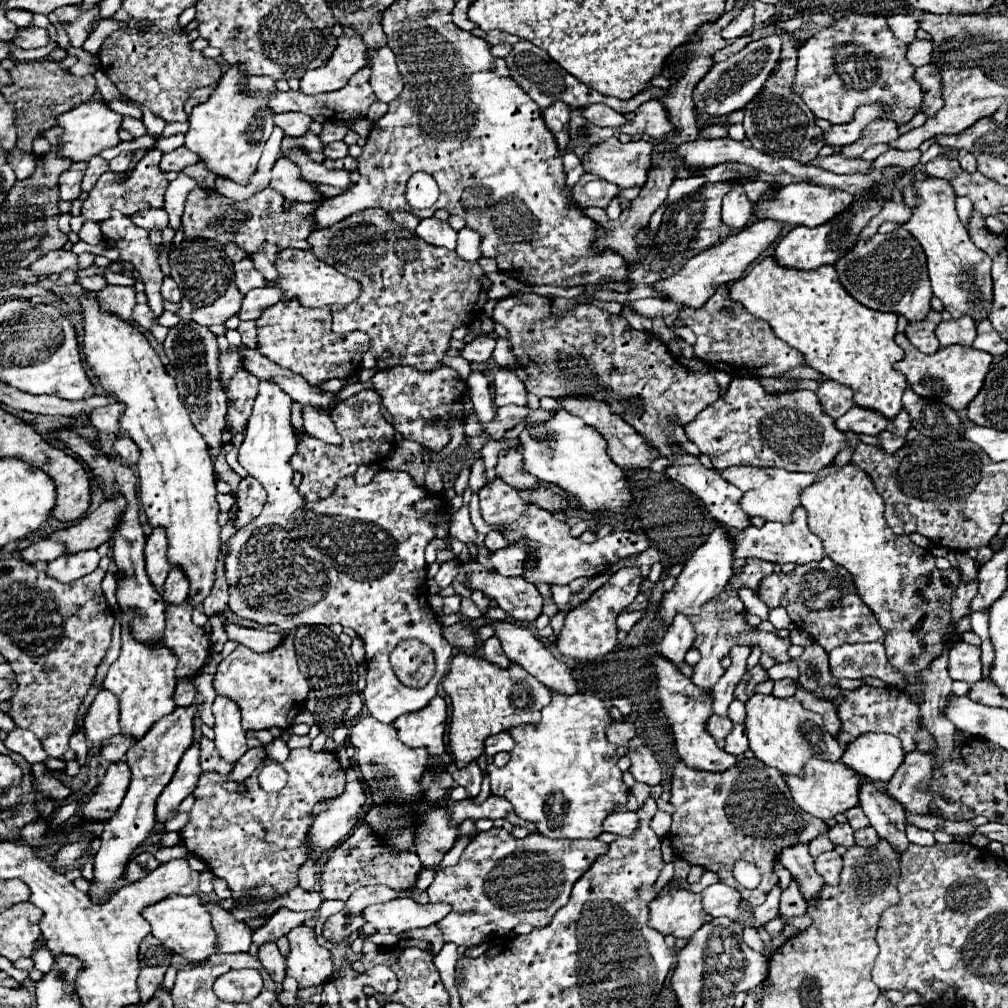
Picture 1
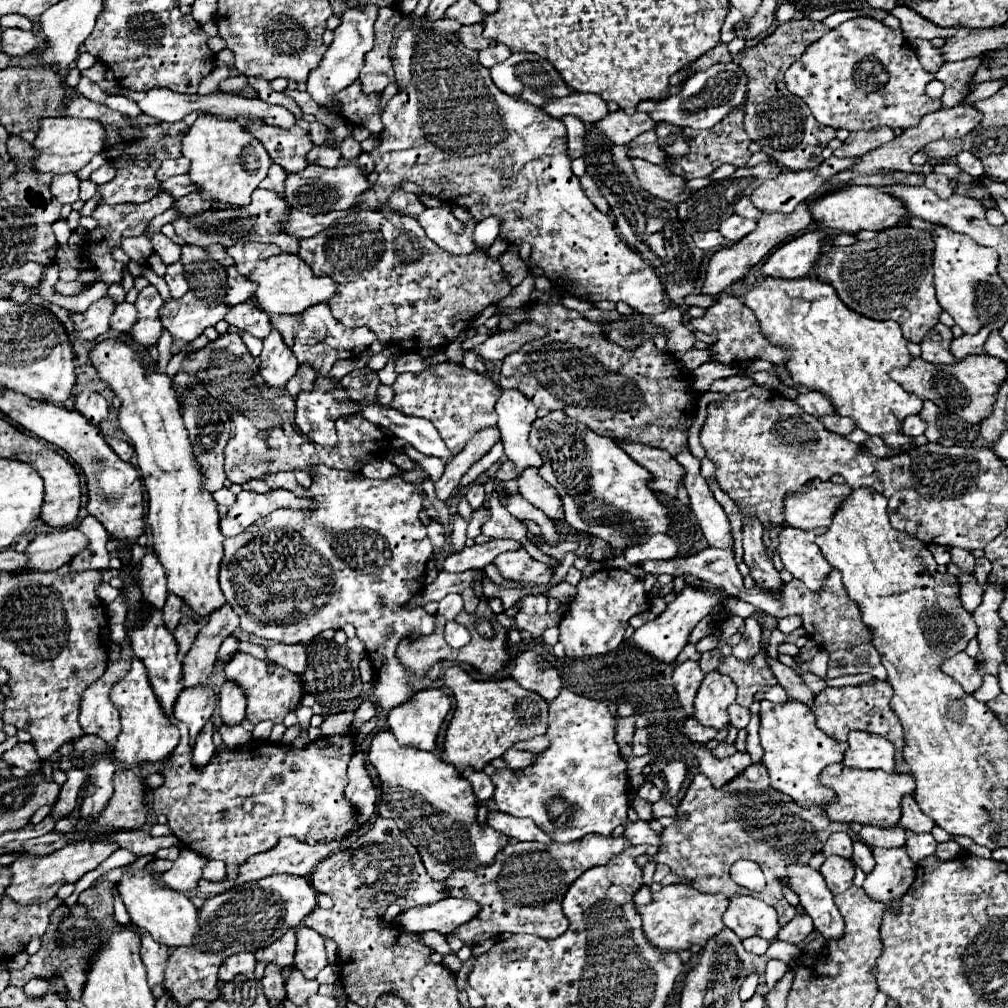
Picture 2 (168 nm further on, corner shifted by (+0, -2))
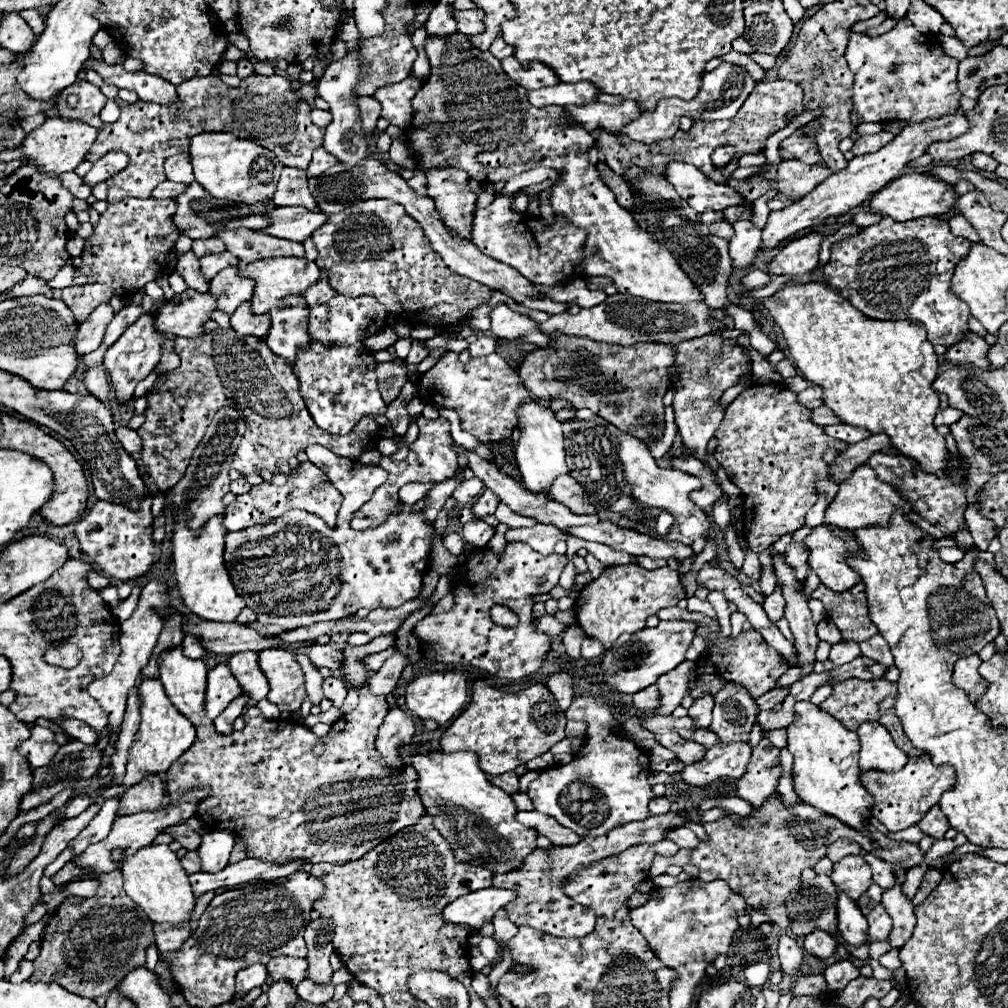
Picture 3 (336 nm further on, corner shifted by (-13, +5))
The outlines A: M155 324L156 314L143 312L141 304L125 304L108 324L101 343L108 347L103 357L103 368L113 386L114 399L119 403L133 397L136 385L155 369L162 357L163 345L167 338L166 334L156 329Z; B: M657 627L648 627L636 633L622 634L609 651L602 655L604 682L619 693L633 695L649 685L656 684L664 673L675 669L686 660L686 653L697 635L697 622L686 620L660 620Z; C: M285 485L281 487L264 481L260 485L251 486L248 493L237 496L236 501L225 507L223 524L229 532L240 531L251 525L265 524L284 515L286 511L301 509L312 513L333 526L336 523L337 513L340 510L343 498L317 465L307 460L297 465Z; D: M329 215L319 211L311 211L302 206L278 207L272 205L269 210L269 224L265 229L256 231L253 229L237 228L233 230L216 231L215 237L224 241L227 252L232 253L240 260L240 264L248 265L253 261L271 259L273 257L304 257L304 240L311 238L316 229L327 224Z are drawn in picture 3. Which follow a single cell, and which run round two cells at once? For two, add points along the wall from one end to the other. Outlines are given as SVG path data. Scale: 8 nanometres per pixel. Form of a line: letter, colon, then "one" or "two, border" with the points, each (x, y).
A: two, border (143, 312), (126, 330), (108, 347)
B: one
C: one
D: two, border (262, 231), (273, 236), (302, 243)

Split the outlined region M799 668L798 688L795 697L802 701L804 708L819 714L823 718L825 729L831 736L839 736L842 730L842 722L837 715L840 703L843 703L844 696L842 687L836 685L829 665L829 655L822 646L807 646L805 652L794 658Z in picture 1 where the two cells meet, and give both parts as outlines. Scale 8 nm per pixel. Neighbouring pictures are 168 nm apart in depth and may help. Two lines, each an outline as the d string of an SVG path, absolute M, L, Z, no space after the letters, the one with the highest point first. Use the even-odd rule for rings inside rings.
M807 646L805 652L794 660L799 668L798 687L839 709L844 700L844 689L836 685L831 674L828 652L822 646Z
M800 687L797 688L795 697L802 701L804 708L819 714L823 718L825 729L827 729L831 736L839 736L842 730L842 722L837 715L837 709L834 709L832 704L822 700L822 698L809 694L809 692Z

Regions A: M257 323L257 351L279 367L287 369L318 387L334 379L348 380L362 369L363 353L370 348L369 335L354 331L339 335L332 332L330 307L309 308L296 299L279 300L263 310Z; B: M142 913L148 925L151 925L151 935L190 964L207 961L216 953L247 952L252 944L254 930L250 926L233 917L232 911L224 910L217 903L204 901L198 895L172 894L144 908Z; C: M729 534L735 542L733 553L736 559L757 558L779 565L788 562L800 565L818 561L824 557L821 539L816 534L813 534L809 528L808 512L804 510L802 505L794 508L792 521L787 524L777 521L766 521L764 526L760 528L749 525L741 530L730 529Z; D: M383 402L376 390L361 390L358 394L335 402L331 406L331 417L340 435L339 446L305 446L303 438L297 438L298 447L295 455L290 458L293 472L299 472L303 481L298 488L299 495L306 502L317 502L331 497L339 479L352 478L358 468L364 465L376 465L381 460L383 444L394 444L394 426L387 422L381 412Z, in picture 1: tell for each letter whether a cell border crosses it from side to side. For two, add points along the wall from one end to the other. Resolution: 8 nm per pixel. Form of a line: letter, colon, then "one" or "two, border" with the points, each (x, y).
A: one
B: two, border (200, 899), (200, 902), (211, 918), (211, 925), (217, 934), (218, 952)
C: one
D: one

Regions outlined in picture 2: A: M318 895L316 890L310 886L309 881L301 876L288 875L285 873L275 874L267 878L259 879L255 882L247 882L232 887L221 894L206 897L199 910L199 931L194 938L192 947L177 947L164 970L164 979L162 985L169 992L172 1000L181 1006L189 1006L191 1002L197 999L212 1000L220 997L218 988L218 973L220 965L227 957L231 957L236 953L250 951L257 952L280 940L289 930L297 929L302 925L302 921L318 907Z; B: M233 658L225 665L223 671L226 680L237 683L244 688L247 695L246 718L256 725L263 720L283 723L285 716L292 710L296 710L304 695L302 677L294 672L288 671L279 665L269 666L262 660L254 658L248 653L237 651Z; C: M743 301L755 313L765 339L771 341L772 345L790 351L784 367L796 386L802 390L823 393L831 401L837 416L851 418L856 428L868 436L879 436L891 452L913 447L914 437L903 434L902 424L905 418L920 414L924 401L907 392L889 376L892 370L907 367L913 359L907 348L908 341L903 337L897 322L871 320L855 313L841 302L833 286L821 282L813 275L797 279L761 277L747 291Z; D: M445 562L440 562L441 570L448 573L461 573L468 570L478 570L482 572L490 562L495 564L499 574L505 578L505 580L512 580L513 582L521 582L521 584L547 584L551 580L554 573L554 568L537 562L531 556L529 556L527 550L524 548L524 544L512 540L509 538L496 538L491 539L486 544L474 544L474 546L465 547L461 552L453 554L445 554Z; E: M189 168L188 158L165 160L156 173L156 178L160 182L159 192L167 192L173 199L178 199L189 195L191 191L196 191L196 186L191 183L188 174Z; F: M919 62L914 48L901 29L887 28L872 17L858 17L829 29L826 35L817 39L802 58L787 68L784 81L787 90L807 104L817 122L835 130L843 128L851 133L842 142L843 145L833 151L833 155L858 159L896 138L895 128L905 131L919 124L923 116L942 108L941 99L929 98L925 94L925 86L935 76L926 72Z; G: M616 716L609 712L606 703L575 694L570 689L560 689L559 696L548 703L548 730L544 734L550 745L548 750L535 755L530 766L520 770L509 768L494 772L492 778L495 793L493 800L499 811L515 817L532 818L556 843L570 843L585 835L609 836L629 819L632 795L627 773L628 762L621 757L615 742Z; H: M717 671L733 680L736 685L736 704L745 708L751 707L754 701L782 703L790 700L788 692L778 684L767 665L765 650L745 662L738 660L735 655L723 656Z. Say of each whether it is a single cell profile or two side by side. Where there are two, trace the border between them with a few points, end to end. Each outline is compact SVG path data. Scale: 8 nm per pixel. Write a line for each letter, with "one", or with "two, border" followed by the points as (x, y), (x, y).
A: one
B: one
C: one
D: two, border (523, 547), (502, 551), (493, 561)
E: two, border (187, 173), (172, 175), (160, 183)
F: two, border (893, 130), (890, 127), (881, 126), (873, 130), (854, 130), (850, 132)
G: one
H: two, border (777, 683), (763, 687), (753, 696), (754, 700)

